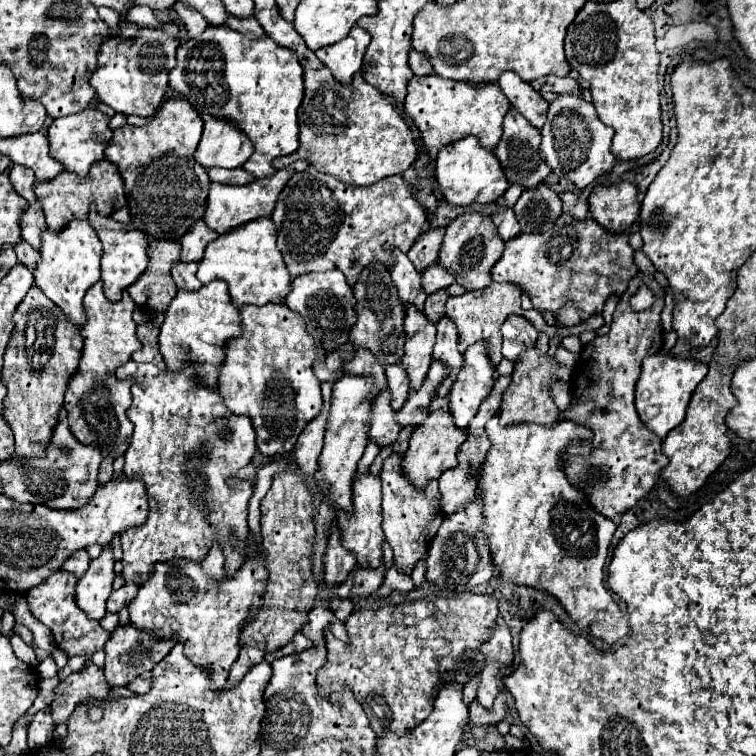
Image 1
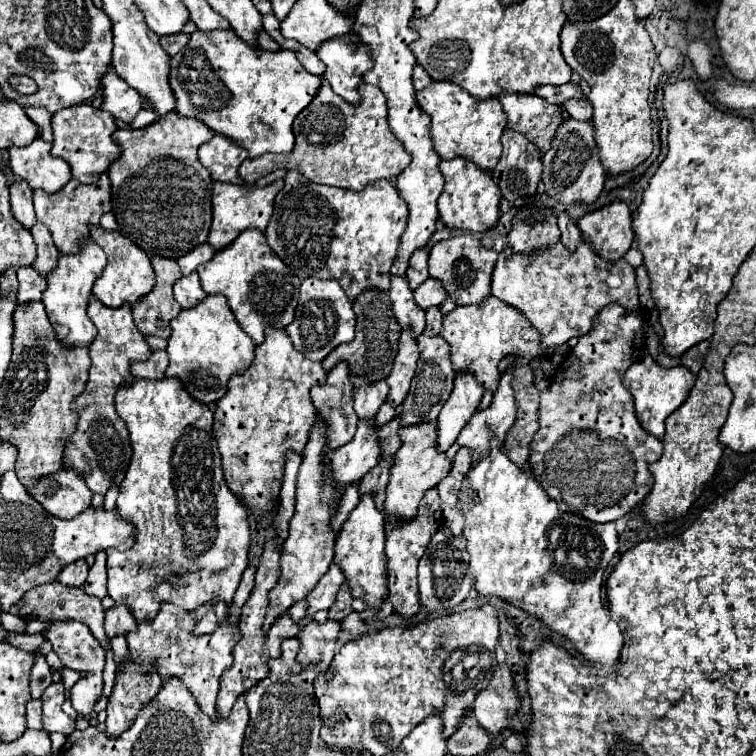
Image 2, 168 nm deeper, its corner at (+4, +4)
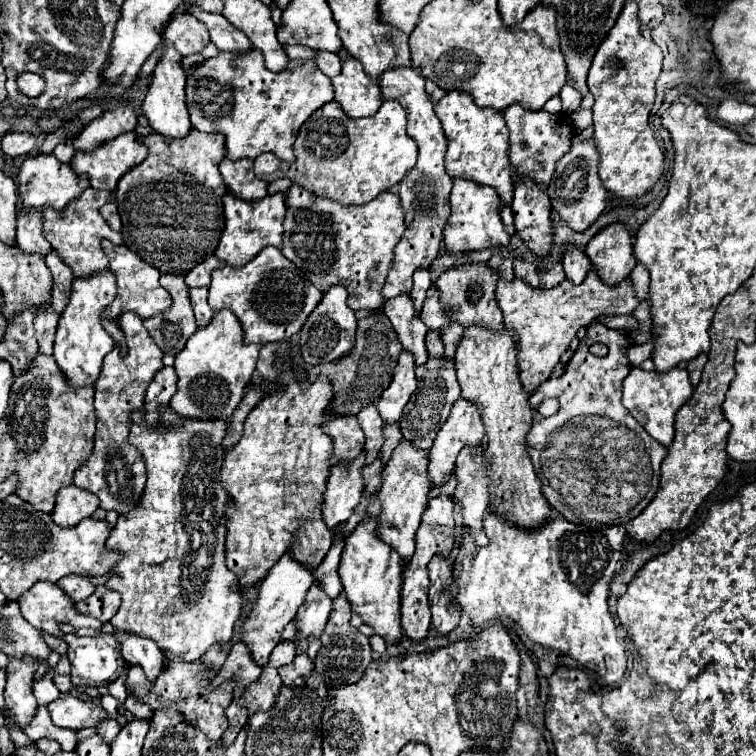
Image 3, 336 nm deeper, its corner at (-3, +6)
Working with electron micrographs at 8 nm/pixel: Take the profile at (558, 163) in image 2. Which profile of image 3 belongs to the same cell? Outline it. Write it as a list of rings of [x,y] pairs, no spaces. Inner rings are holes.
[[[580,136],[572,138],[572,148],[556,166],[554,180],[548,186],[548,196],[554,212],[562,222],[566,222],[574,232],[584,232],[592,226],[592,222],[602,214],[606,206],[606,188],[598,178],[598,150],[592,140],[582,140]]]

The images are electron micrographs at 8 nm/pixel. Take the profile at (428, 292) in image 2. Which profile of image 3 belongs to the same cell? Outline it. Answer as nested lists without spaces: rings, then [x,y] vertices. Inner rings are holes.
[[[432,288],[424,300],[424,306],[422,306],[422,312],[420,312],[420,320],[426,324],[428,332],[438,332],[438,334],[444,334],[444,328],[446,328],[446,314],[444,314],[444,308],[440,304],[440,294],[436,288]]]

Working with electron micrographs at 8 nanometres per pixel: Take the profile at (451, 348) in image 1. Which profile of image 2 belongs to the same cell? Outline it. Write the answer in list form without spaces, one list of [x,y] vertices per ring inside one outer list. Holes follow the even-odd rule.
[[[421,334],[417,338],[419,348],[421,348],[421,358],[417,362],[417,372],[411,384],[411,390],[407,394],[407,398],[403,400],[403,404],[399,406],[399,414],[401,414],[401,424],[403,426],[411,426],[411,424],[419,424],[423,420],[435,420],[441,406],[445,404],[445,400],[449,398],[451,390],[453,390],[453,366],[451,366],[451,346],[447,346],[447,342],[443,342],[443,336],[425,336]]]

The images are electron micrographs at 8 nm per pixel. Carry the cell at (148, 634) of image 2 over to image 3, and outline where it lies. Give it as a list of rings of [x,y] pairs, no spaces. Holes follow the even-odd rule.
[[[172,658],[172,660],[166,660],[166,666],[168,666],[166,672],[162,672],[162,676],[156,682],[148,682],[142,668],[130,666],[130,672],[126,676],[128,694],[134,694],[138,700],[146,702],[150,706],[150,710],[178,708],[182,712],[182,718],[186,720],[186,724],[200,728],[206,736],[210,736],[210,740],[214,744],[218,744],[224,730],[228,728],[228,720],[226,720],[224,710],[232,702],[232,690],[234,690],[236,682],[230,680],[230,682],[224,682],[220,688],[210,690],[210,680],[204,680],[204,672],[200,670],[202,666],[198,662],[186,664],[178,658]]]

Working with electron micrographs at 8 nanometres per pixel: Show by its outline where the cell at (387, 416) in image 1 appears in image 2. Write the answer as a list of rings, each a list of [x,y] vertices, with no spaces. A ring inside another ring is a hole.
[[[359,420],[353,440],[339,450],[331,450],[329,460],[333,466],[333,478],[343,494],[347,484],[359,482],[381,456],[381,440],[373,420]]]

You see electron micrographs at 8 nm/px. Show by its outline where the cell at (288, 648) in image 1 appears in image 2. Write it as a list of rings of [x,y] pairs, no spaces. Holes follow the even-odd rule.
[[[287,638],[287,640],[283,640],[281,656],[279,658],[271,658],[271,662],[267,662],[269,670],[273,674],[291,674],[291,672],[297,672],[301,668],[301,664],[297,662],[299,648],[301,648],[299,638]]]

